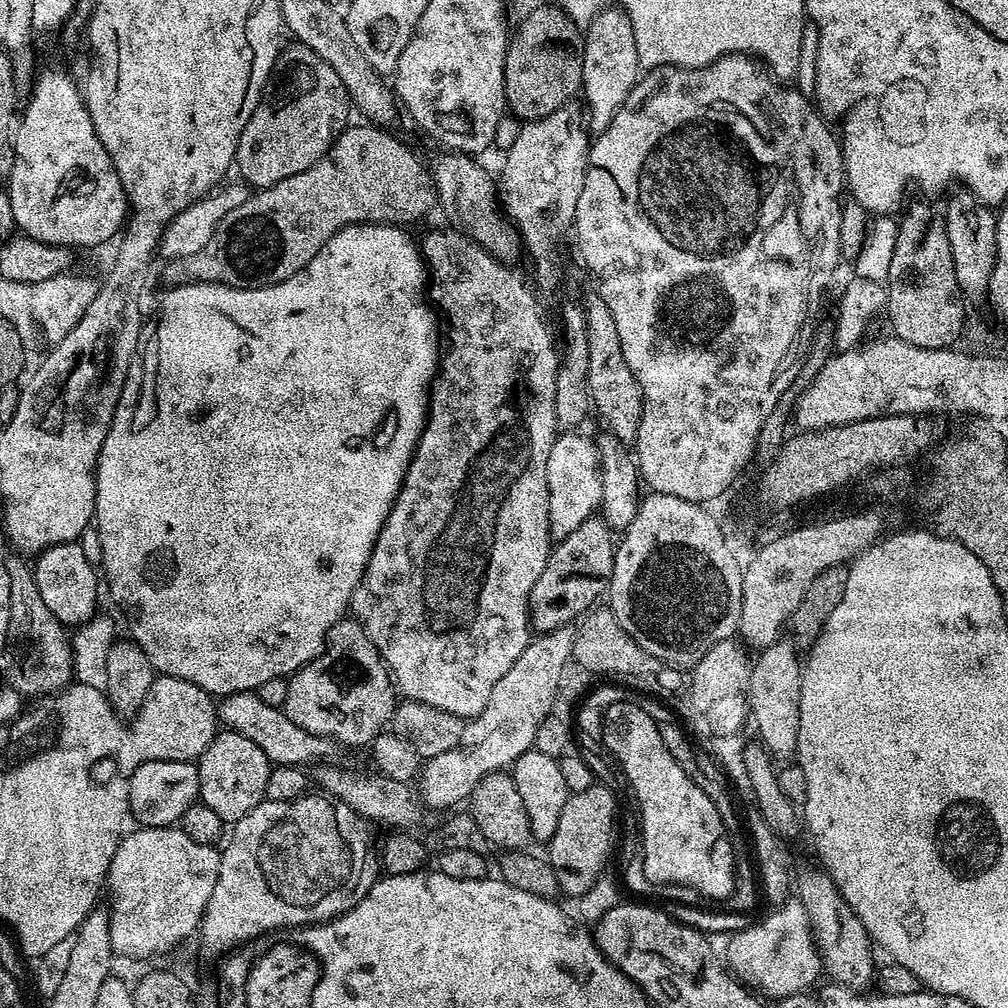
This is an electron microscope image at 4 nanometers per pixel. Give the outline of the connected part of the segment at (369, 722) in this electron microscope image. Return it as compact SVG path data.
M342 618L328 632L324 648L308 664L302 665L292 673L288 680L284 713L290 722L302 726L302 730L310 730L315 736L328 736L337 745L364 744L371 745L372 740L385 731L384 724L393 719L398 707L398 689L392 679L392 673L384 665L374 642L366 634L364 627L354 618Z

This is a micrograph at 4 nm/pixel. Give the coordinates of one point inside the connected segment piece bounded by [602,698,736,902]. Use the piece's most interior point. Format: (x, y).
(685, 842)

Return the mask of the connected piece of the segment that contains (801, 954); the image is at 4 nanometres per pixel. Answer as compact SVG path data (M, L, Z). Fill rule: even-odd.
M792 898L769 912L769 916L761 924L753 923L741 932L731 933L727 937L727 967L749 989L759 990L765 997L781 998L803 993L811 989L811 984L822 976L820 949L816 937L812 935L812 927L808 925L806 910L799 899Z

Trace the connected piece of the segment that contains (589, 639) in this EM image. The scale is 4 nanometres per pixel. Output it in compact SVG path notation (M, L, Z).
M593 607L579 621L571 642L571 659L591 674L601 672L604 676L641 676L644 680L653 680L658 687L665 688L668 692L679 693L686 684L685 673L680 673L683 671L679 667L669 666L664 661L646 654L646 650L642 650L642 646L638 646L638 642L634 642L634 638L626 634L626 630L622 630L611 607L600 607Z

